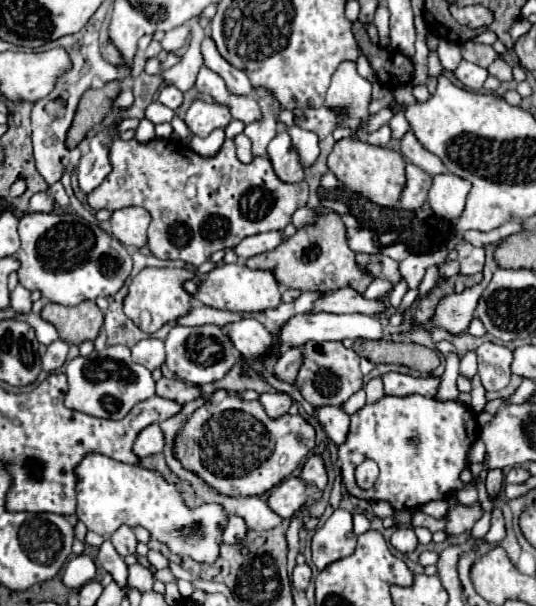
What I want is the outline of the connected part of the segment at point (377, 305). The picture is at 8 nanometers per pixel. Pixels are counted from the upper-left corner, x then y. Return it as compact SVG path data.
M351 287L345 289L337 289L337 291L329 291L325 293L325 297L317 299L313 303L313 309L309 313L363 313L363 315L375 315L379 311L383 311L381 301L373 299L363 299L357 291L353 291Z

